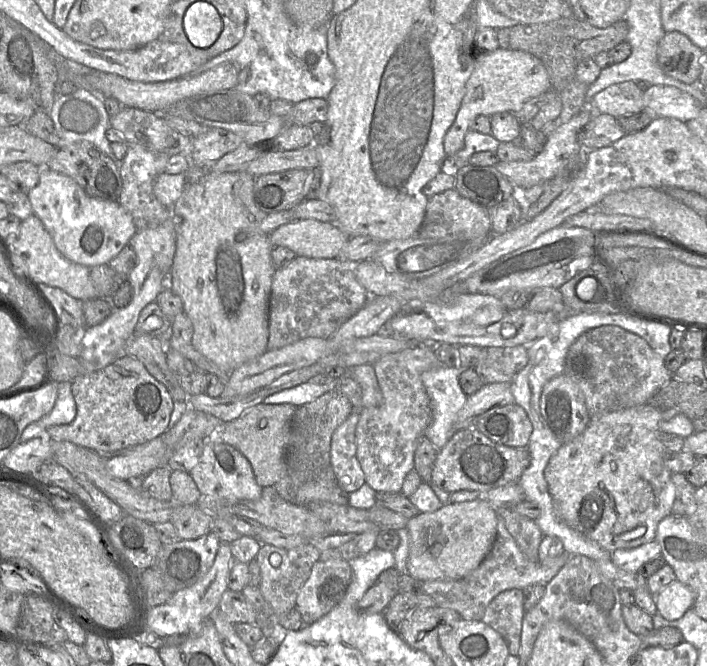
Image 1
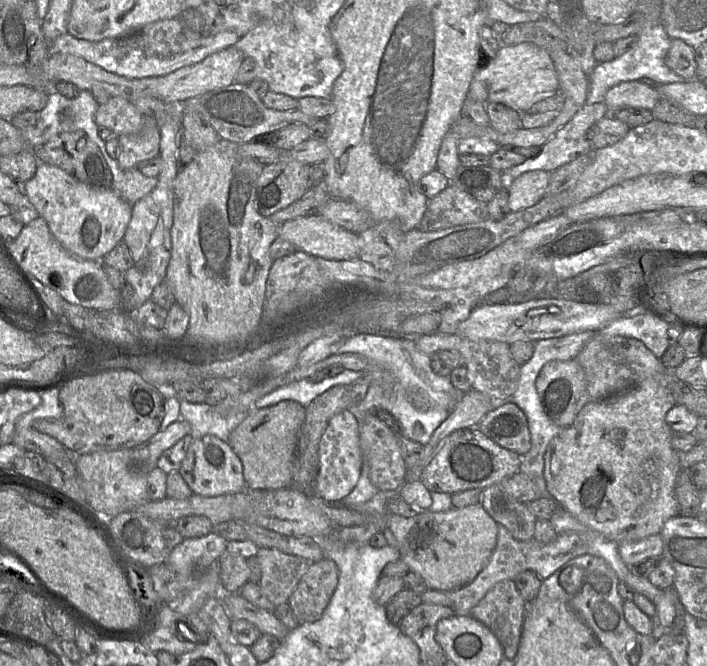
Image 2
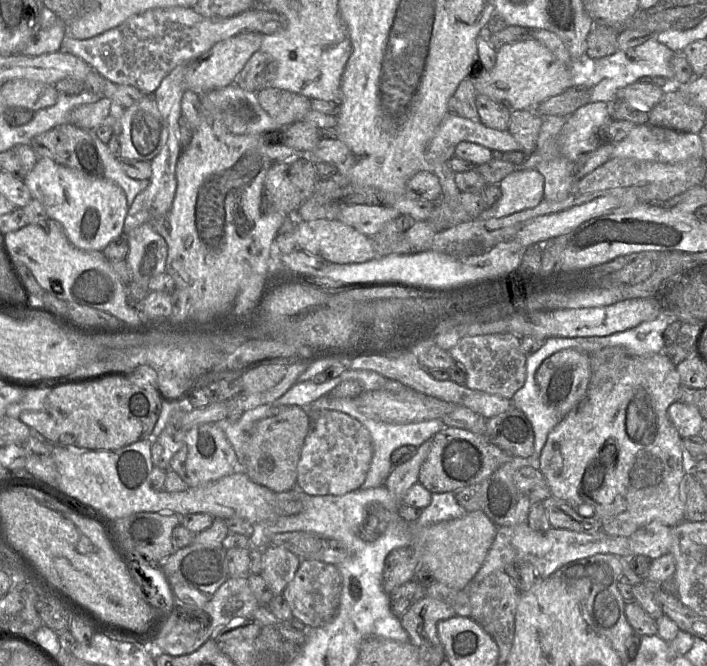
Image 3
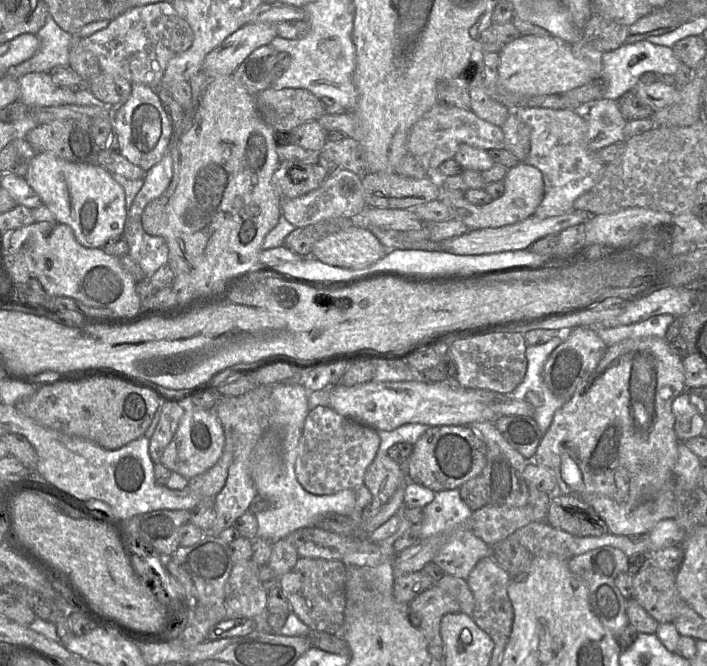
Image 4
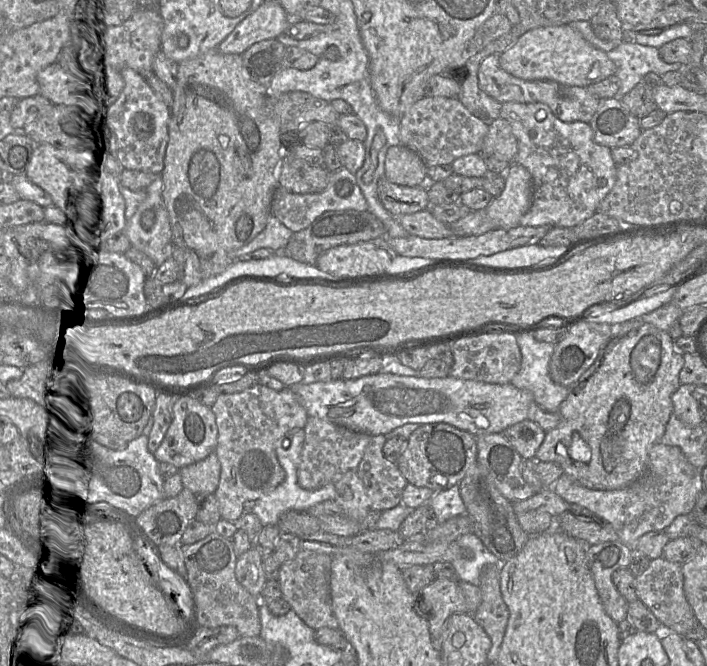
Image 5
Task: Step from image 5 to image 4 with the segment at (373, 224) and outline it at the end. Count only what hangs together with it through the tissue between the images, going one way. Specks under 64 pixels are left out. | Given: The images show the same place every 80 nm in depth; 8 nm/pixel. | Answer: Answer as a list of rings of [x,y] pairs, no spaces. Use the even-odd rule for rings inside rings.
[[[337,216],[321,220],[315,224],[295,228],[284,240],[284,246],[292,252],[310,257],[314,244],[329,234],[354,226],[352,217]]]

